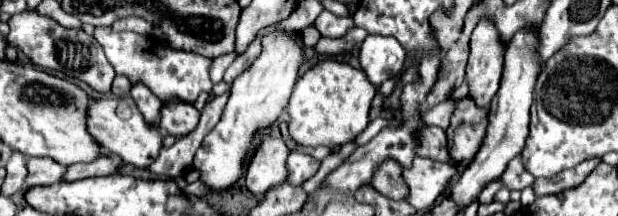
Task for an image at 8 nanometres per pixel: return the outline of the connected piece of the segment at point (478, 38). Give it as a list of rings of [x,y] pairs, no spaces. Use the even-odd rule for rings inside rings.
[[[481,20],[471,34],[471,54],[469,54],[469,64],[465,70],[465,82],[469,86],[467,96],[475,102],[475,106],[479,108],[489,106],[493,94],[499,90],[501,70],[503,70],[503,46],[499,44],[499,34],[491,22]]]

